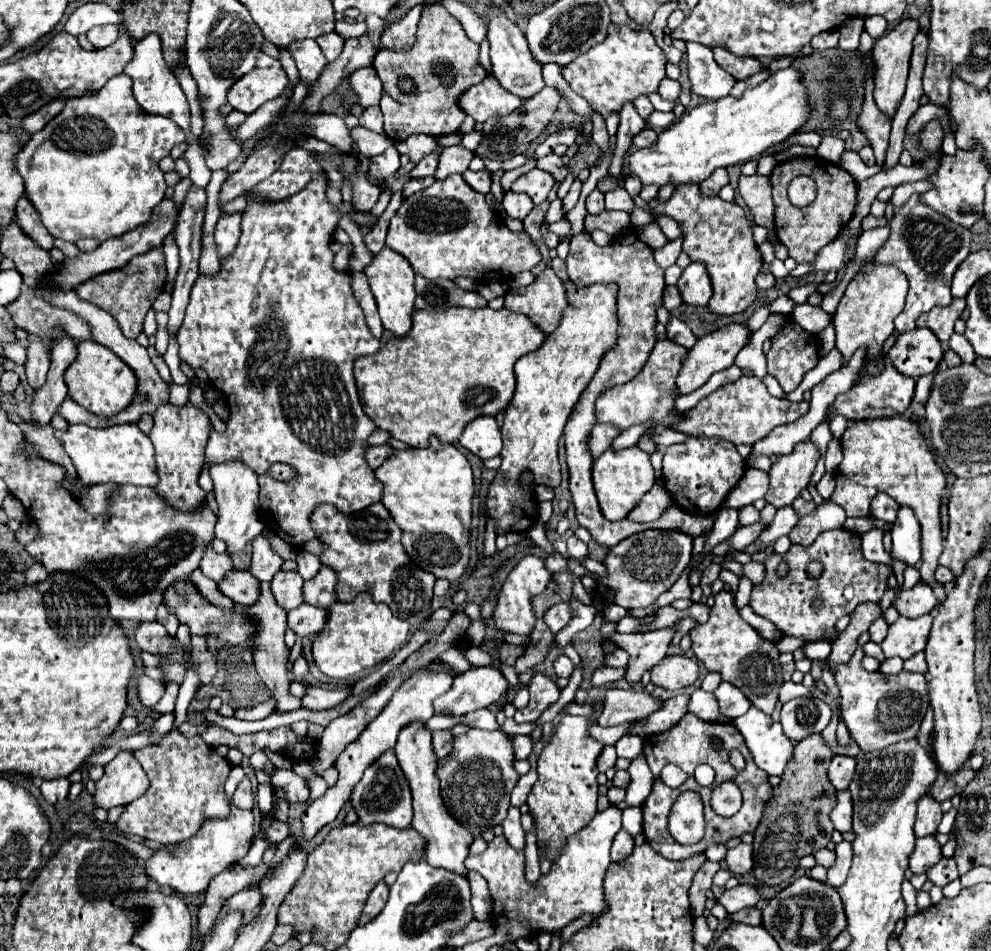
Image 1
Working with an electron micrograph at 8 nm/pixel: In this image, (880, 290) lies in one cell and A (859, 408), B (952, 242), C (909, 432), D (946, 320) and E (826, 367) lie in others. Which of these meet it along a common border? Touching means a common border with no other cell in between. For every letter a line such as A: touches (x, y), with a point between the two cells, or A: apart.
A: touches (870, 376)
B: touches (907, 290)
C: apart
D: apart
E: touches (841, 355)

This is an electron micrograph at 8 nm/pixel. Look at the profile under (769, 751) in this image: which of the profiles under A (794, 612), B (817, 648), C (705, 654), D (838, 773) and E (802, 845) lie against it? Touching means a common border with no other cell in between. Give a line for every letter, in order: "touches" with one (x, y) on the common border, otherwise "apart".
A: apart
B: apart
C: touches (761, 710)
D: apart
E: touches (789, 760)

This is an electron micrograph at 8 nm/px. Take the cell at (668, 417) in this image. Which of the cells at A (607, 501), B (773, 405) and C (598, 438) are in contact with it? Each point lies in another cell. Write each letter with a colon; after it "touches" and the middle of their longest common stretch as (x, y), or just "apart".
A: touches (642, 450)
B: touches (680, 421)
C: touches (609, 423)

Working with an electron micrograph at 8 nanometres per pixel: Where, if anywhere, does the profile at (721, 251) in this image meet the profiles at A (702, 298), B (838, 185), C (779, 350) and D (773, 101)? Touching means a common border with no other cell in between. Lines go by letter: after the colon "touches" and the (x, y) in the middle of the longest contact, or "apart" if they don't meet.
A: touches (709, 277)
B: apart
C: apart
D: touches (686, 185)

